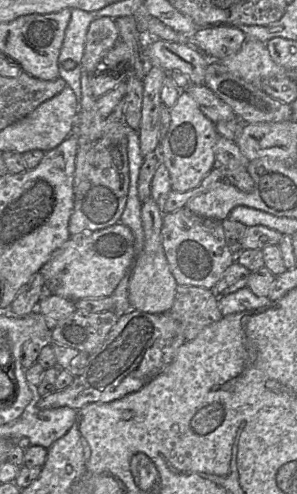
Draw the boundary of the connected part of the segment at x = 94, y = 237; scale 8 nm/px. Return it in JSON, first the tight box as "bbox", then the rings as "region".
{"bbox":[39,222,135,301],"region":[[[121,222],[101,230],[71,236],[63,246],[54,252],[50,260],[39,271],[44,278],[46,293],[72,301],[111,296],[135,259],[134,241],[135,238],[131,229]]]}

